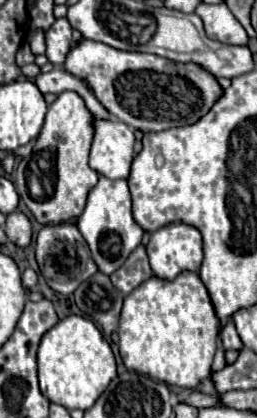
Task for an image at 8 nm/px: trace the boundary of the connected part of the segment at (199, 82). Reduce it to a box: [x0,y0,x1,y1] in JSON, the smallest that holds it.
[63,37,223,131]

